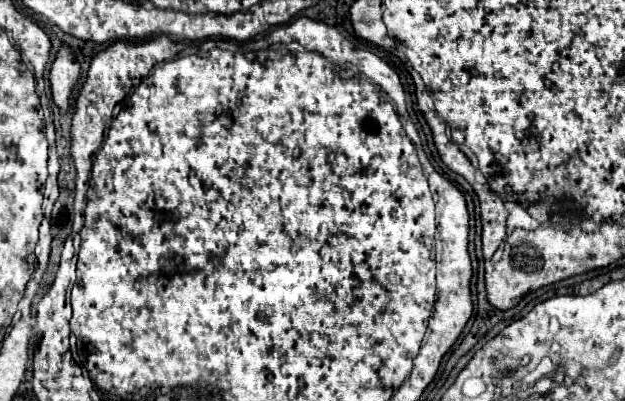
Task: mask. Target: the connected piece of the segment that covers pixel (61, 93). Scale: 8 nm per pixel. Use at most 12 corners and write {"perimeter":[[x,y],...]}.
{"perimeter":[[61,46],[49,72],[53,102],[67,112],[79,64]]}

